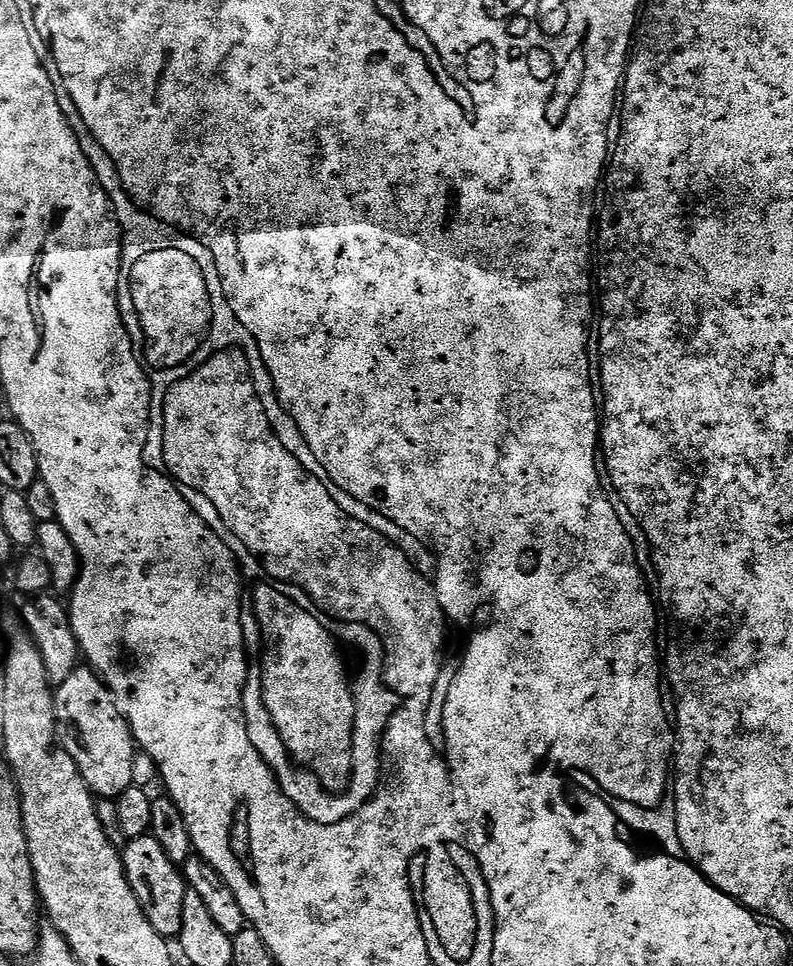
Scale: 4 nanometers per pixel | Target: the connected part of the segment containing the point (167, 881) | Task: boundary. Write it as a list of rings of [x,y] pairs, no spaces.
[[[149,834],[129,840],[122,848],[124,876],[130,882],[138,902],[142,906],[142,914],[146,914],[146,922],[158,930],[165,938],[179,937],[182,930],[182,906],[186,891],[185,879],[181,869],[158,846],[155,835]]]

